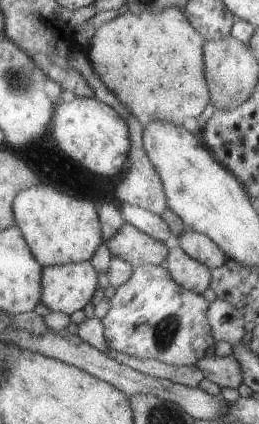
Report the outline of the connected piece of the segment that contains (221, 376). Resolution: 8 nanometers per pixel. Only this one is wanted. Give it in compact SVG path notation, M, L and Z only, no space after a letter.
M233 354L227 357L205 356L195 366L205 374L207 380L211 380L221 389L224 387L237 389L243 384L241 366Z

